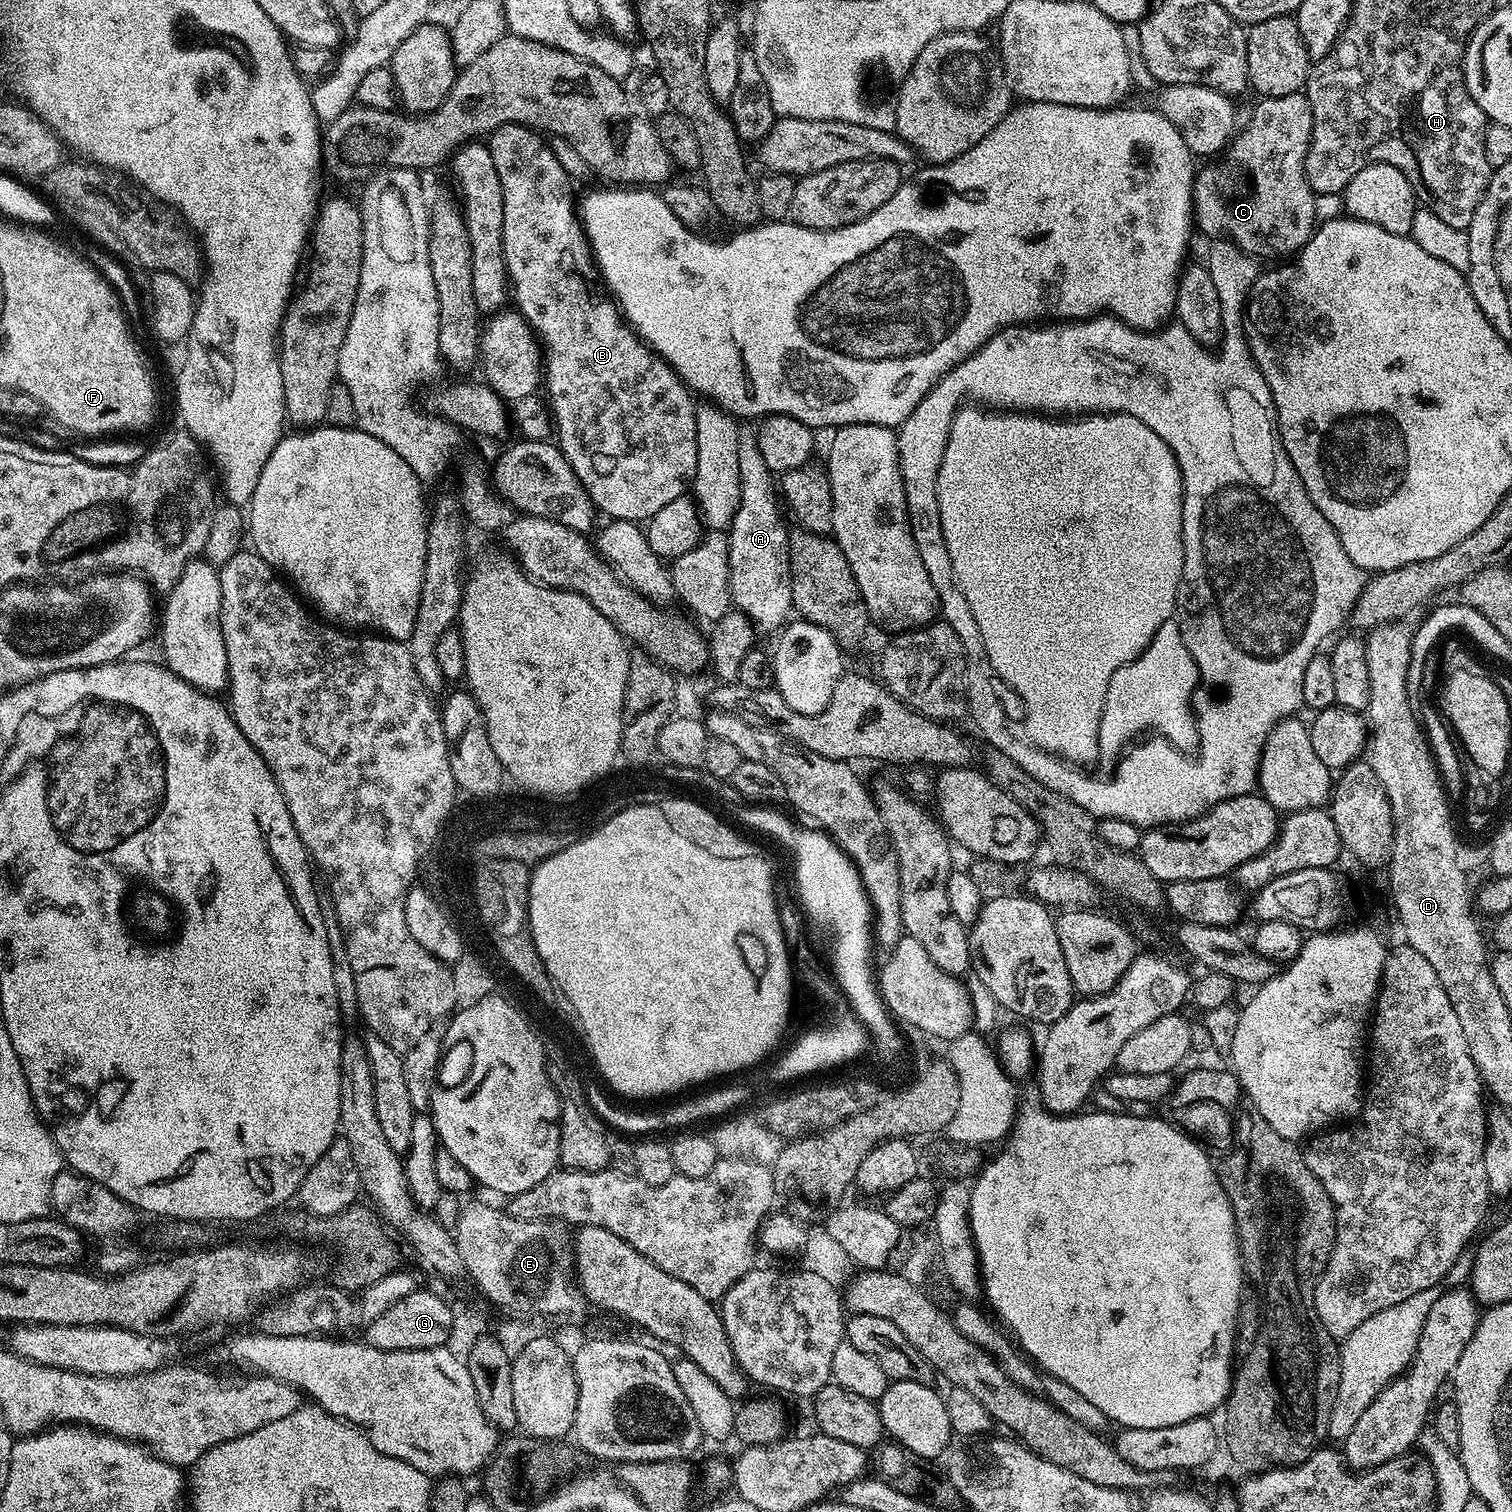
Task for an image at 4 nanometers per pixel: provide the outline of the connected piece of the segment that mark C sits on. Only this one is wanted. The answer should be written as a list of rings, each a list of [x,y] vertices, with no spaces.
[[[1303,91],[1295,92],[1294,94],[1286,94],[1285,96],[1266,96],[1260,99],[1257,99],[1256,109],[1252,112],[1252,117],[1248,120],[1248,125],[1241,127],[1239,131],[1237,131],[1234,139],[1229,143],[1226,151],[1223,153],[1222,158],[1224,160],[1217,159],[1215,162],[1217,164],[1212,164],[1209,166],[1209,168],[1200,168],[1199,171],[1197,171],[1196,179],[1194,181],[1194,185],[1192,188],[1192,200],[1194,203],[1194,220],[1195,223],[1198,225],[1199,231],[1200,228],[1202,231],[1205,232],[1208,236],[1224,236],[1220,238],[1227,238],[1231,243],[1236,244],[1240,247],[1240,249],[1246,253],[1248,253],[1249,256],[1253,258],[1261,258],[1260,256],[1288,256],[1291,257],[1293,254],[1299,253],[1300,249],[1304,247],[1305,244],[1307,244],[1310,237],[1312,237],[1313,232],[1316,231],[1318,227],[1318,221],[1316,218],[1316,198],[1317,193],[1313,192],[1311,182],[1308,180],[1307,173],[1304,172],[1304,163],[1306,162],[1306,158],[1308,157],[1308,148],[1312,144],[1312,127],[1314,126],[1314,118],[1312,117],[1312,102],[1311,99]]]

